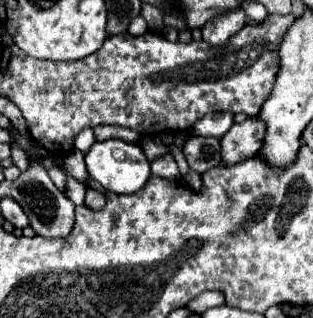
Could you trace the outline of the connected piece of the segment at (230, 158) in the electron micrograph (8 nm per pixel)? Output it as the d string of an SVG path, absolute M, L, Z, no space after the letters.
M258 117L234 123L222 137L224 165L234 165L248 157L254 157L260 151L260 147L264 147L264 135L266 125Z

